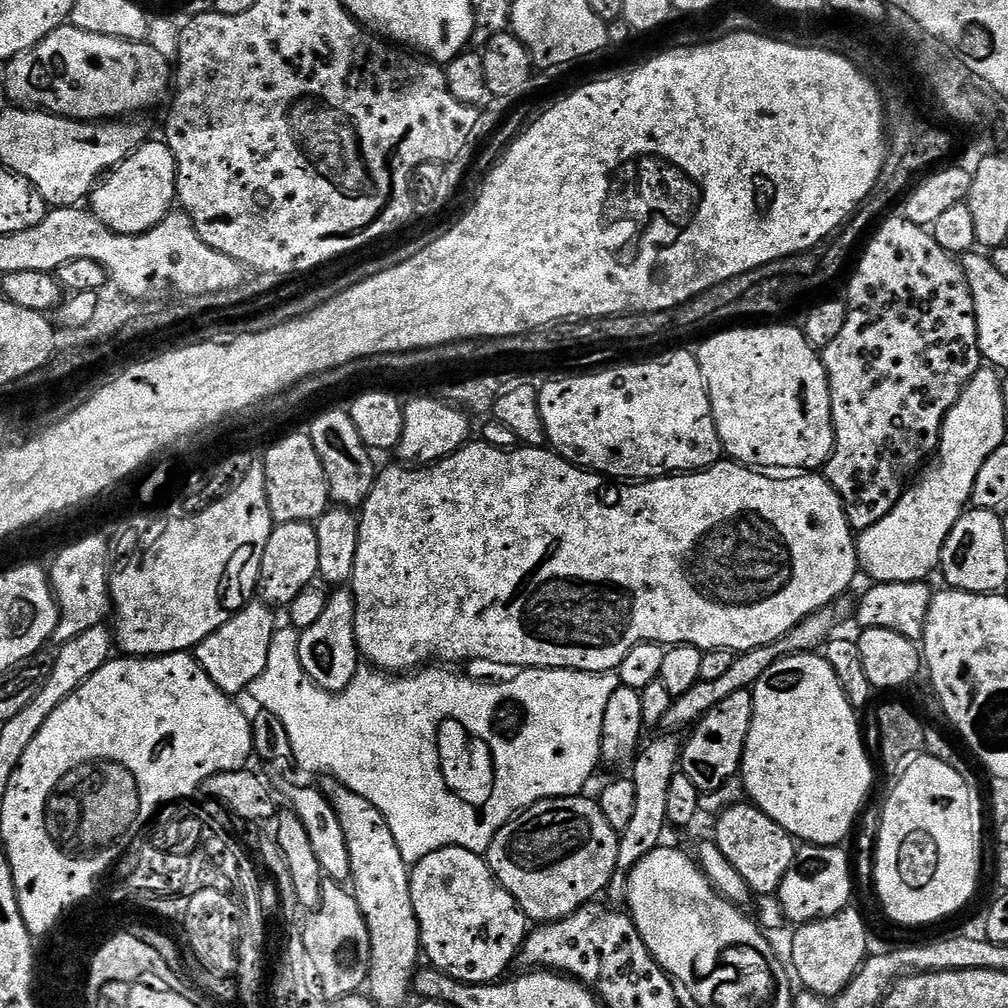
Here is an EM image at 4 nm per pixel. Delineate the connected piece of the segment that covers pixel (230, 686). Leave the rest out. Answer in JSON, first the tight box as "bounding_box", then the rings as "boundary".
{"bounding_box":[194,602,278,697],"boundary":[[[249,602],[234,613],[214,634],[196,645],[194,655],[197,662],[210,674],[210,682],[218,686],[227,696],[239,697],[239,692],[247,693],[254,678],[266,670],[266,658],[270,658],[270,642],[274,638],[278,621],[271,607],[263,602]]]}

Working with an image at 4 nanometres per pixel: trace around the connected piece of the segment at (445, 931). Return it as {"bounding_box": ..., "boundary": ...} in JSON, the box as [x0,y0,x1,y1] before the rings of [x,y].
{"bounding_box":[410,848,530,984],"boundary":[[[443,848],[426,854],[410,868],[410,898],[420,927],[420,946],[427,963],[464,984],[495,984],[505,975],[512,959],[521,955],[530,921],[490,870],[481,853],[461,848]]]}

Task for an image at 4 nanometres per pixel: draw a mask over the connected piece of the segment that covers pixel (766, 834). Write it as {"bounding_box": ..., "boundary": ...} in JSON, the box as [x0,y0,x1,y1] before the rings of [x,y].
{"bounding_box":[714,802,798,896],"boundary":[[[751,802],[743,803],[730,805],[717,818],[714,842],[722,854],[730,858],[730,866],[734,866],[734,870],[746,878],[756,896],[771,896],[779,893],[782,878],[786,878],[796,857],[798,844],[789,832],[774,822],[774,818],[762,814],[762,810],[758,810]]]}

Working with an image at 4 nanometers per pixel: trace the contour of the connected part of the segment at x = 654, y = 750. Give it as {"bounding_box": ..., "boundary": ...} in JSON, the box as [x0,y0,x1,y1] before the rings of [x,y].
{"bounding_box":[617,734,681,874],"boundary":[[[664,734],[668,736],[656,736],[652,741],[645,743],[639,749],[638,755],[630,765],[630,778],[634,782],[634,790],[638,793],[634,806],[632,820],[626,825],[626,830],[618,833],[618,862],[617,869],[627,874],[646,854],[650,854],[655,848],[661,847],[664,836],[664,828],[669,827],[666,814],[666,793],[670,791],[670,778],[678,771],[680,762],[681,737],[676,734]]]}

